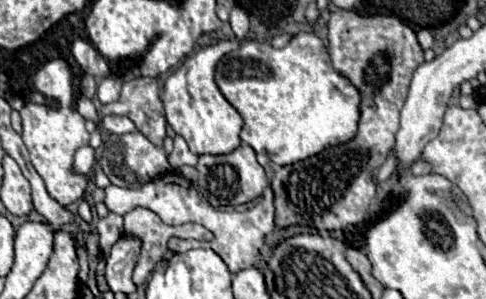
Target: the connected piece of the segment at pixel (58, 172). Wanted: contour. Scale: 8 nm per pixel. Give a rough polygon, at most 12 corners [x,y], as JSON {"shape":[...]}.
{"shape":[[26,102],[30,162],[60,202],[60,180],[88,180],[74,152],[90,142],[74,108]]}

